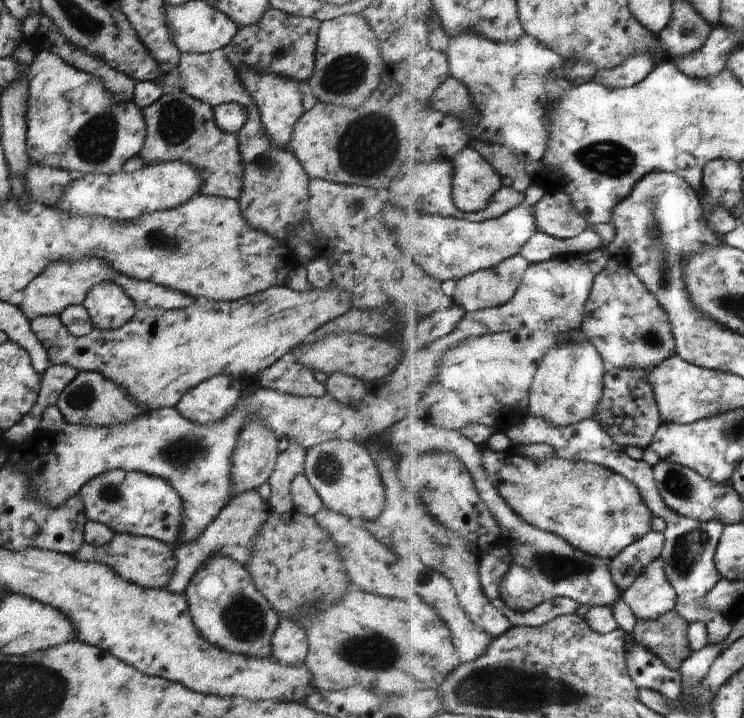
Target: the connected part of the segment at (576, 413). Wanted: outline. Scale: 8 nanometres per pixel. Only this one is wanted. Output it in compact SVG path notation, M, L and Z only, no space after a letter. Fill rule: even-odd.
M572 336L568 344L554 347L544 358L531 392L531 412L556 428L572 426L584 418L597 419L604 400L604 360L595 344Z

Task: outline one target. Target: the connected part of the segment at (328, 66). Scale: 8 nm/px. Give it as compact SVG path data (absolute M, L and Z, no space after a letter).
M348 14L322 21L317 36L314 72L305 83L305 89L312 93L318 102L360 108L380 84L386 66L380 54L380 42L376 33L372 32L364 16Z

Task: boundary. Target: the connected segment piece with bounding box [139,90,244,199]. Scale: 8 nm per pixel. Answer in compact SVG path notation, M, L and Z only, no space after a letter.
M184 91L177 93L166 93L156 100L154 104L140 110L146 124L146 138L140 149L140 156L146 166L166 164L166 162L182 162L190 164L192 168L198 168L202 174L202 184L198 188L200 195L214 195L229 199L238 199L242 192L242 160L238 152L238 141L236 135L222 132L214 122L214 107L203 100L190 96Z

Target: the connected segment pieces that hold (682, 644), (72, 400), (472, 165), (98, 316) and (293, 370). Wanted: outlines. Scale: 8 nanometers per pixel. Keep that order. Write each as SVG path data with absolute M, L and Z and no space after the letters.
M672 611L664 614L658 620L638 619L638 626L635 630L635 639L638 643L649 648L666 662L672 670L680 670L680 666L694 654L689 636L690 623L680 612Z
M94 370L78 371L74 380L60 392L56 405L67 423L92 427L126 424L128 420L134 420L140 414L147 412L140 404L132 402L132 398L128 396L128 392L124 392L123 388Z
M472 146L453 161L456 165L454 196L458 208L469 213L486 210L504 187L499 169Z
M100 282L92 286L82 305L88 311L94 328L105 331L122 328L132 320L137 309L128 294L112 282Z
M289 357L276 360L256 376L261 388L292 396L320 397L327 393L325 384L317 381L311 370Z

